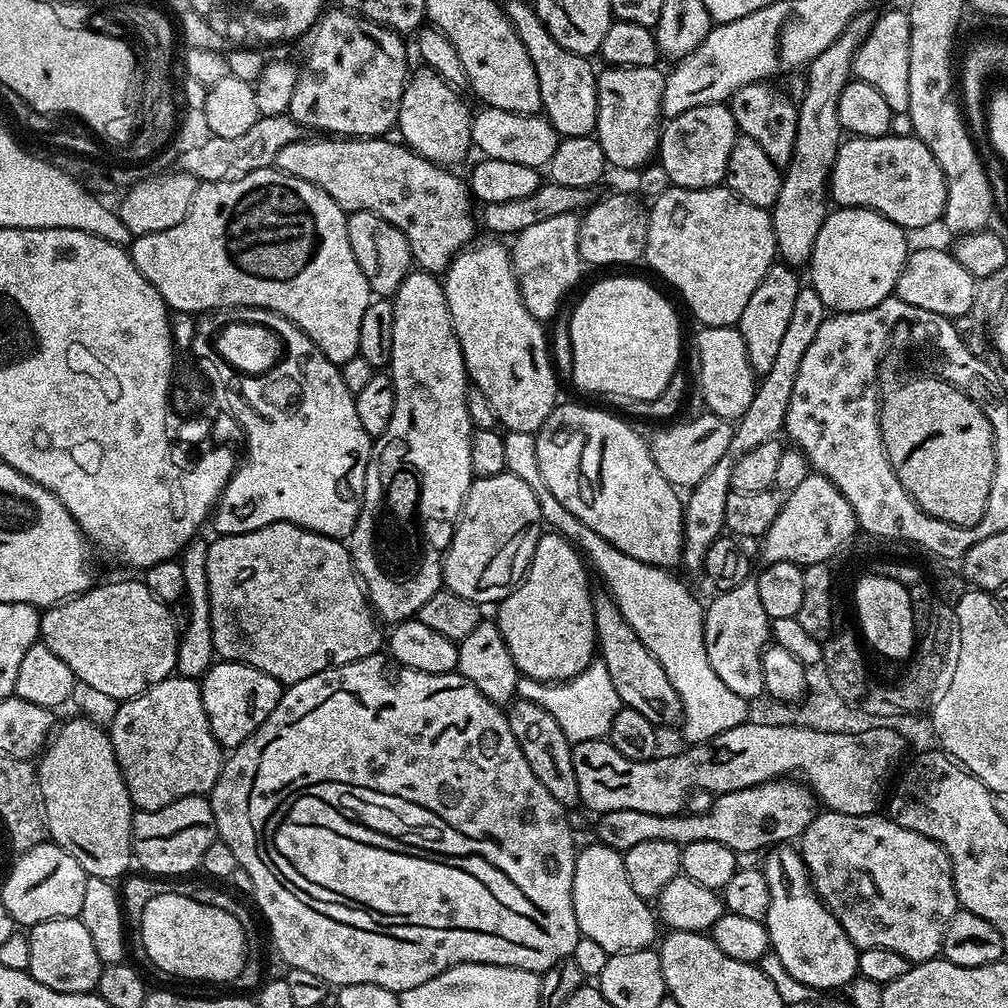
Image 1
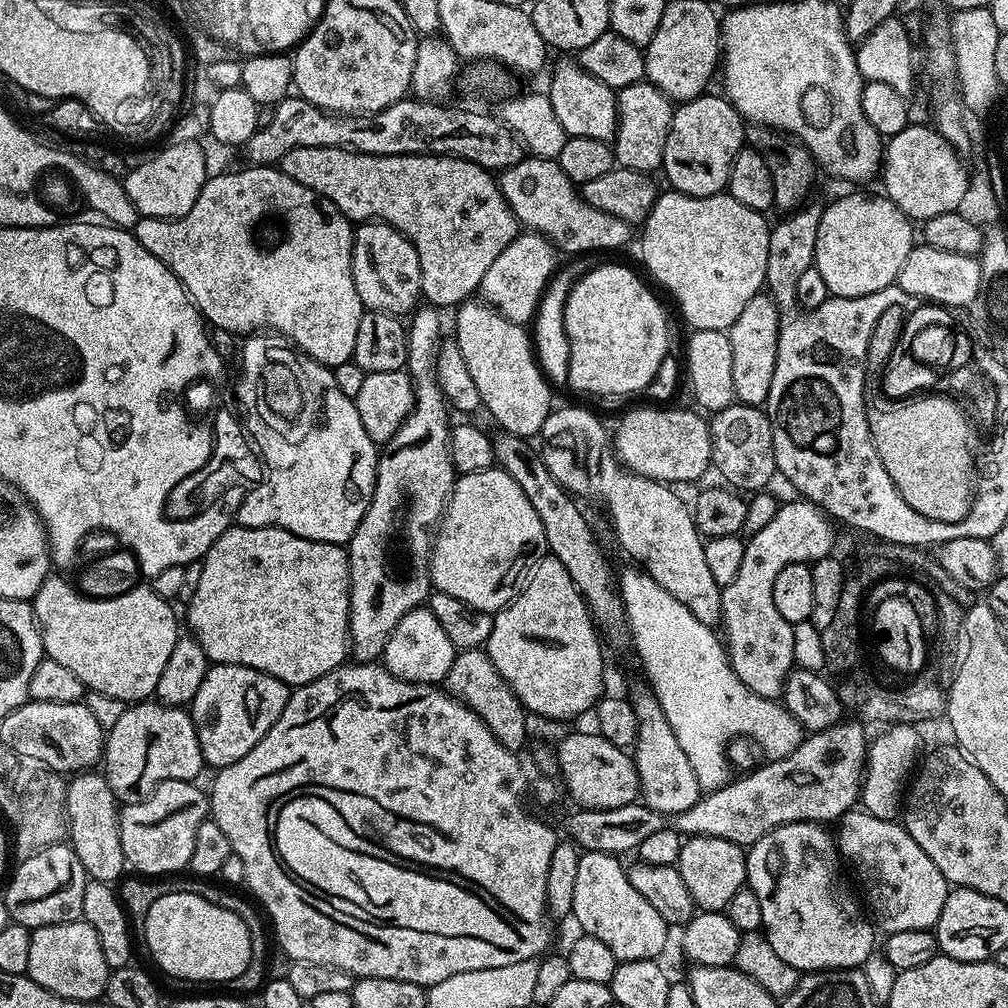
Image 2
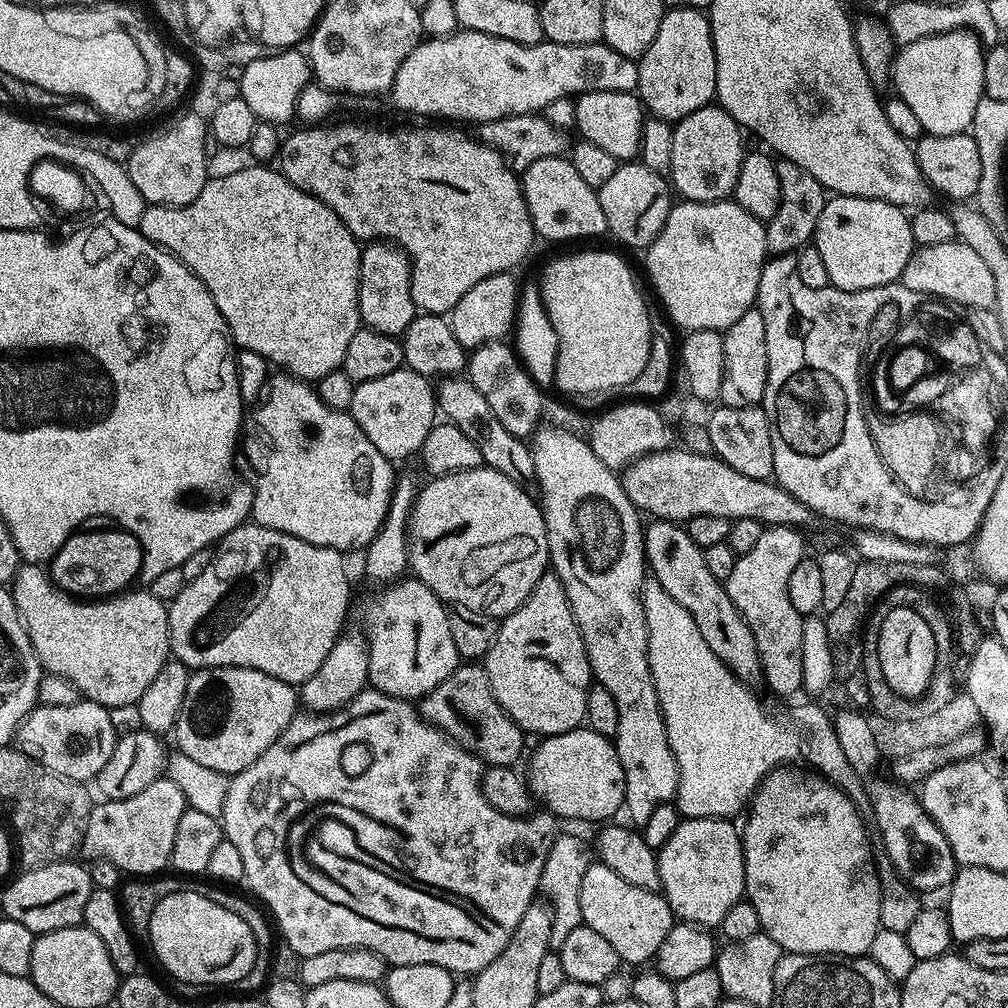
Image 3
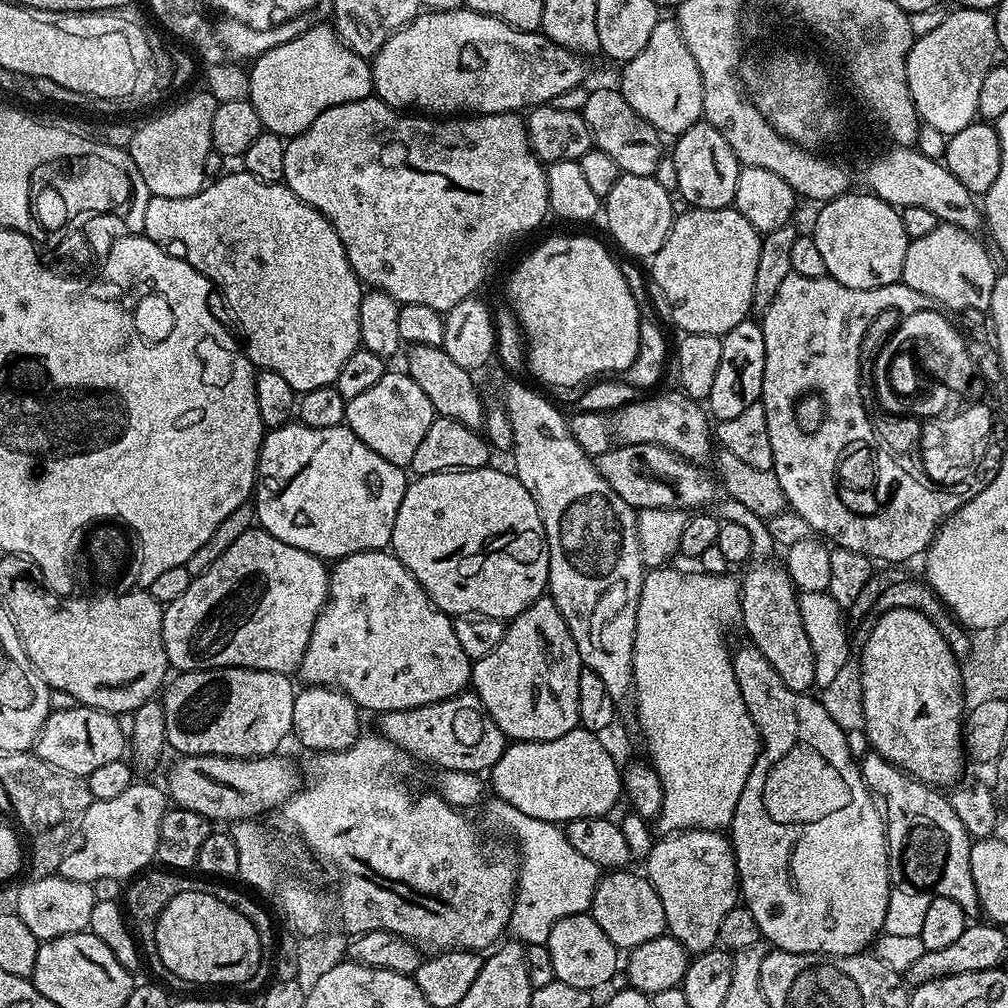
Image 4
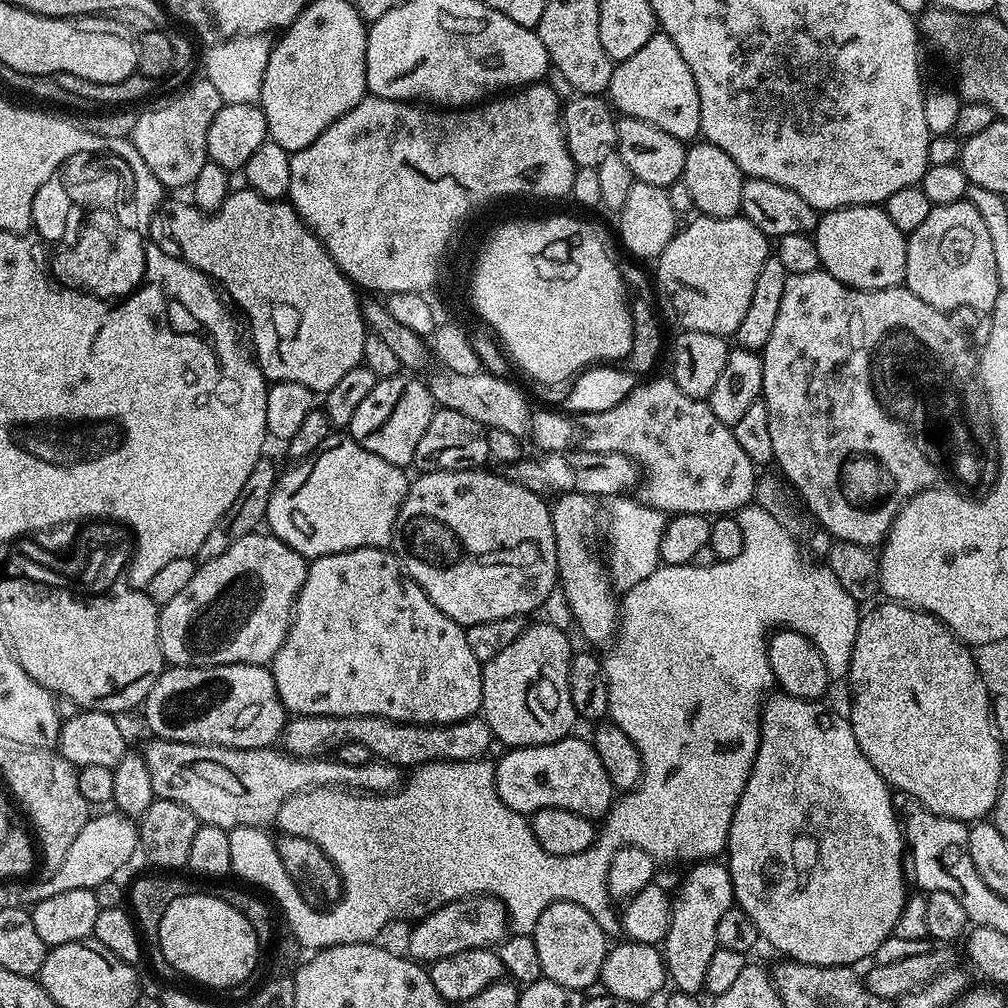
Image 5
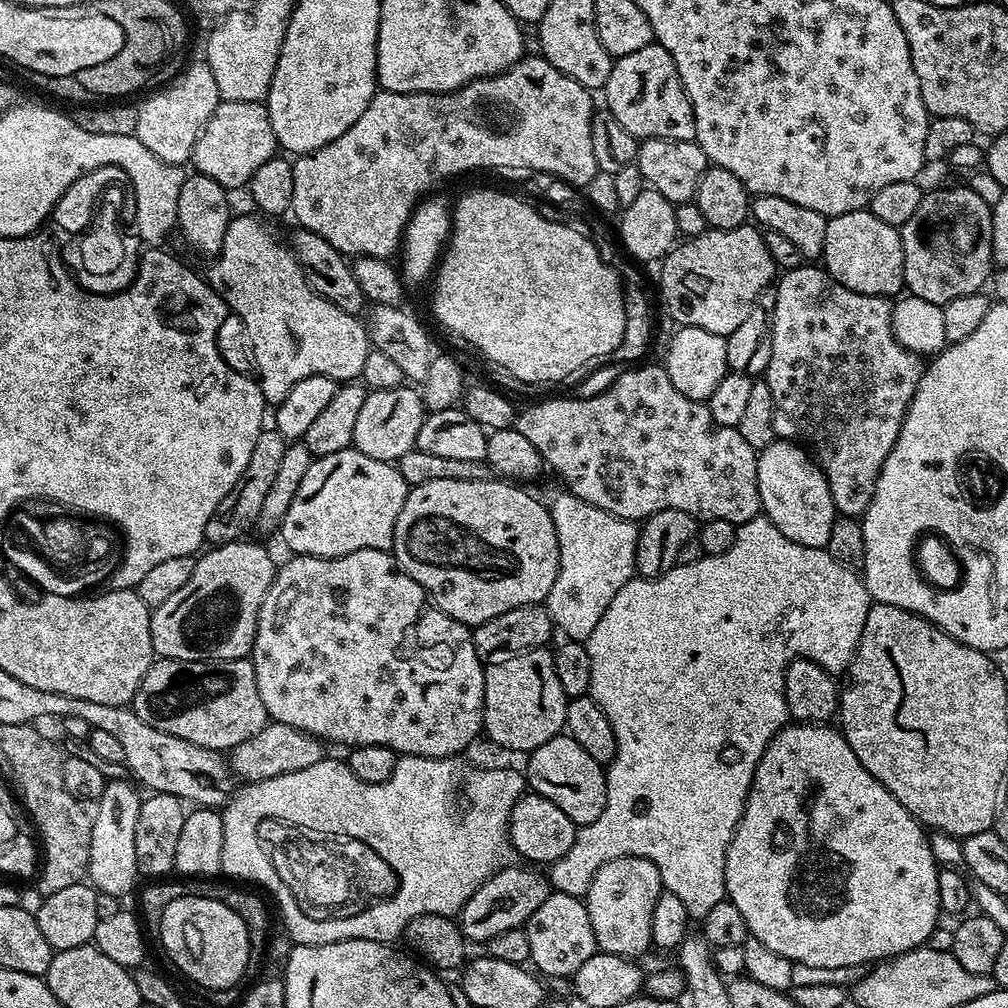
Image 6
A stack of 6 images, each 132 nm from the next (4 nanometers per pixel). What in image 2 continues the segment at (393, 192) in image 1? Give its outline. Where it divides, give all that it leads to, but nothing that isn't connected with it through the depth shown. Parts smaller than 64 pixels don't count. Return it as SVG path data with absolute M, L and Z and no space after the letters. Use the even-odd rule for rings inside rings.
M295 148L282 158L278 165L281 172L286 173L294 182L298 182L303 188L309 188L318 194L325 196L337 207L338 211L344 213L352 222L383 222L394 226L410 243L414 250L418 250L418 262L422 270L422 286L420 287L423 299L429 305L437 309L455 309L464 303L479 289L482 278L486 275L486 270L490 270L491 264L497 260L498 254L510 246L510 242L518 235L518 221L506 198L502 194L497 177L489 172L487 168L478 166L469 160L463 160L457 156L433 156L431 154L421 154L418 156L371 156L365 152L351 152L345 148Z

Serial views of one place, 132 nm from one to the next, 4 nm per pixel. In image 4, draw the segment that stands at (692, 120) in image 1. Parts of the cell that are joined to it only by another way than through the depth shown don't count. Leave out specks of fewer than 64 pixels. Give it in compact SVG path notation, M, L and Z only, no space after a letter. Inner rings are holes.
M701 122L690 126L675 137L676 149L671 149L670 158L678 170L676 192L693 208L726 208L732 204L734 186L738 186L741 170L740 159L730 150L730 142L718 134L714 126Z

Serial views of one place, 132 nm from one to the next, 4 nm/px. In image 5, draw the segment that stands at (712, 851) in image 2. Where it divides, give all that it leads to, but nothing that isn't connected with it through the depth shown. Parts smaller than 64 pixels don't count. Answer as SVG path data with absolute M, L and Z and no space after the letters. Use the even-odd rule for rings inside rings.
M716 860L699 861L687 871L689 873L679 888L678 894L673 895L670 930L667 931L667 938L662 945L665 968L671 983L675 984L673 987L677 991L692 995L697 995L704 987L707 967L710 966L710 960L717 948L718 921L735 903L732 879L727 867L723 863L718 863L720 862Z

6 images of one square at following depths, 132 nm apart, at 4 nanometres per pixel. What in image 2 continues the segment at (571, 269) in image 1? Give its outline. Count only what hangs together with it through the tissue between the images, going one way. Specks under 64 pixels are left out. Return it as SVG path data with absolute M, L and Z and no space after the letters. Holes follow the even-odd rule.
M521 231L510 242L510 246L506 246L506 250L498 254L490 270L486 270L486 275L483 276L478 289L483 303L496 308L510 322L525 326L531 325L536 319L540 297L558 268L556 256L558 257L558 252L551 240L538 232Z

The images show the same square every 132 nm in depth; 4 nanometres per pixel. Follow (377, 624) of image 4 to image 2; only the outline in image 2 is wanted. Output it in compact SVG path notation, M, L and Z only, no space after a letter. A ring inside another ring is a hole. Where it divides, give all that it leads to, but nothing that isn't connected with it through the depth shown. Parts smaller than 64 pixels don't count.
M421 606L410 610L410 614L406 614L406 618L394 626L386 642L382 663L390 670L390 674L406 682L439 685L446 678L457 651L450 638L446 638L446 630L442 630L438 618L434 618L428 607Z

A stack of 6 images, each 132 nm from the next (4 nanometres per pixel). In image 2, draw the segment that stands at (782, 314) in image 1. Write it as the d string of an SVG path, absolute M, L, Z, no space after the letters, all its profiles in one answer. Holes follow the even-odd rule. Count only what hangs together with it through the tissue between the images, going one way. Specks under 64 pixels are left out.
M767 294L750 298L750 302L746 302L742 314L738 314L738 318L734 318L734 322L726 331L730 338L736 400L755 408L767 405L770 382L774 382L774 366L778 362L780 307Z

